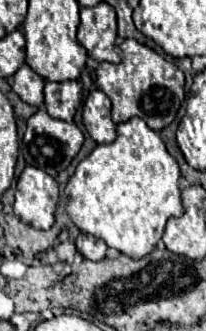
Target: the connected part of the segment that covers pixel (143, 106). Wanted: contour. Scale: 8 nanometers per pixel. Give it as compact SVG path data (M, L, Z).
M127 38L119 46L119 50L119 64L101 62L97 68L97 86L113 102L113 122L119 124L133 116L139 116L151 130L163 130L175 120L177 110L181 108L181 102L185 98L183 72L173 62L167 62L163 56L159 56L155 50L139 44L135 38Z

